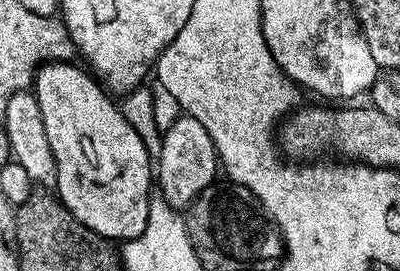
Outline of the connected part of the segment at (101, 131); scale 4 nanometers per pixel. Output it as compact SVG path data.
M52 61L44 64L39 72L35 74L33 82L33 92L37 99L37 107L41 107L41 119L45 123L45 139L49 139L49 151L53 151L55 160L55 184L54 192L57 194L63 205L75 216L85 227L89 227L97 235L107 238L112 243L126 243L137 239L141 231L145 231L145 223L149 219L149 207L153 200L153 159L145 151L145 143L141 143L141 135L129 127L129 119L125 119L122 108L110 101L108 90L104 89L102 84L86 68L80 67L75 63L64 63L61 61Z

